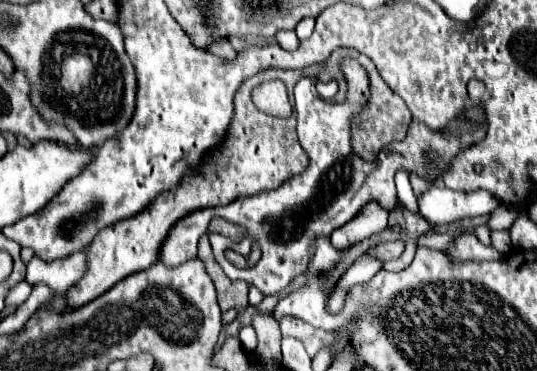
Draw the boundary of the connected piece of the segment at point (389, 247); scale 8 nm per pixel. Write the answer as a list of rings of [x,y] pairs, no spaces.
[[[385,242],[385,244],[371,246],[367,250],[369,256],[373,256],[373,258],[385,258],[385,260],[393,260],[393,258],[401,256],[401,252],[403,252],[403,242]]]

